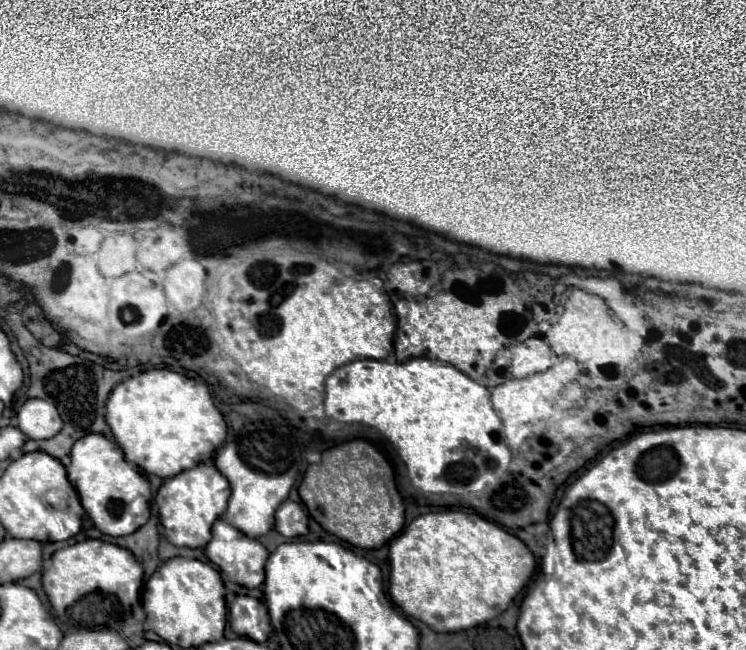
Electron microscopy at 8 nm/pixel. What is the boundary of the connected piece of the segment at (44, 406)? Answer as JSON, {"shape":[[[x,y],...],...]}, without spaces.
{"shape":[[[41,398],[25,400],[25,404],[17,412],[17,422],[19,430],[23,430],[31,440],[53,438],[63,426],[63,420],[59,418],[55,406]]]}

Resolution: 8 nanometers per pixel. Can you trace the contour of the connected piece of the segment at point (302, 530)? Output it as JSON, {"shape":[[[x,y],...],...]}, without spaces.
{"shape":[[[293,500],[283,502],[283,506],[279,506],[279,510],[275,512],[275,530],[287,538],[307,534],[307,522],[309,516],[305,508]]]}

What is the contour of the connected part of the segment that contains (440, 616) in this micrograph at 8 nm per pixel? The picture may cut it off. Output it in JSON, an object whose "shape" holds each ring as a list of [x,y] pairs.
{"shape":[[[450,508],[417,516],[399,536],[391,540],[389,562],[391,600],[407,616],[421,620],[435,632],[461,632],[493,620],[507,610],[535,570],[531,550],[517,536],[505,532],[495,522],[489,522],[479,514]]]}

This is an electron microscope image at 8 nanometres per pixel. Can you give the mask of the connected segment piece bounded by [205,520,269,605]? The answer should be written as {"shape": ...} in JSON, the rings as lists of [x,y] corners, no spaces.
{"shape":[[[217,520],[213,524],[213,538],[205,546],[205,554],[219,568],[226,589],[227,605],[230,605],[238,595],[245,595],[249,590],[261,586],[263,580],[265,580],[263,566],[269,558],[267,548],[259,540],[247,538],[243,532],[235,530],[231,524],[227,524],[223,520]]]}

